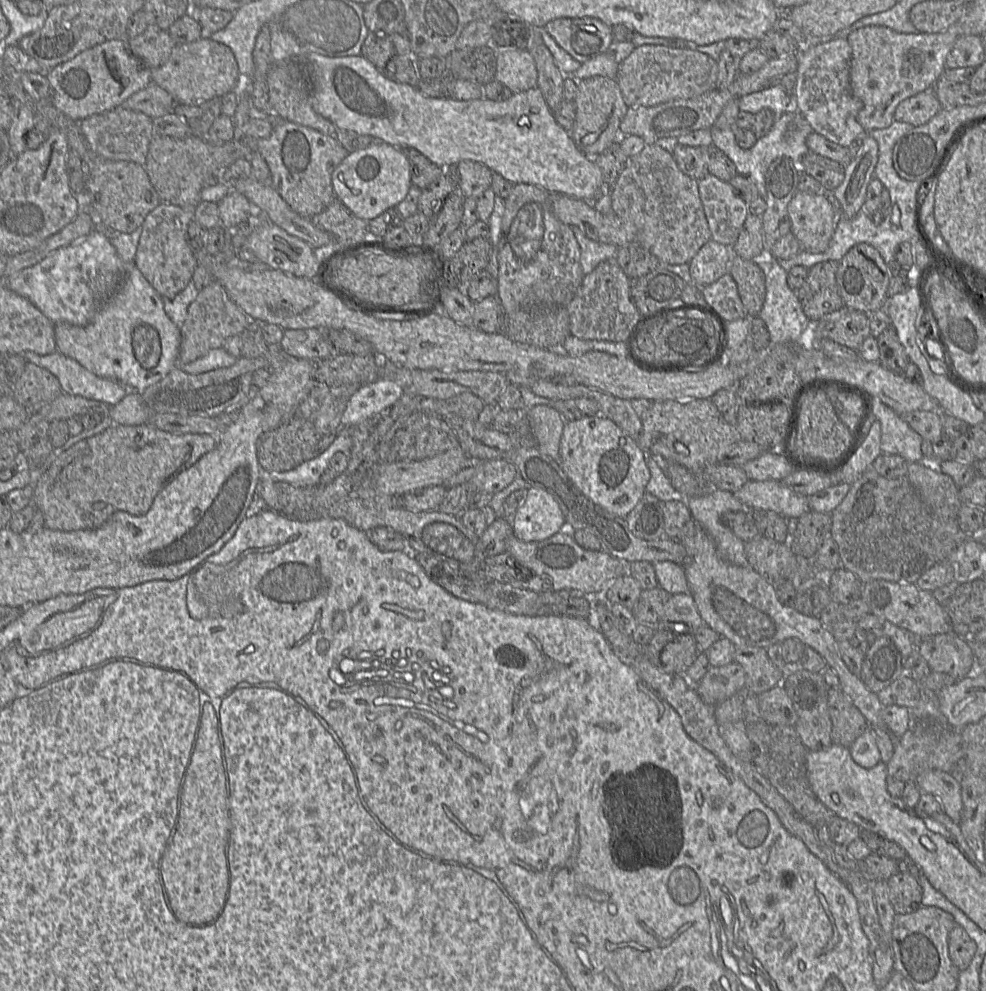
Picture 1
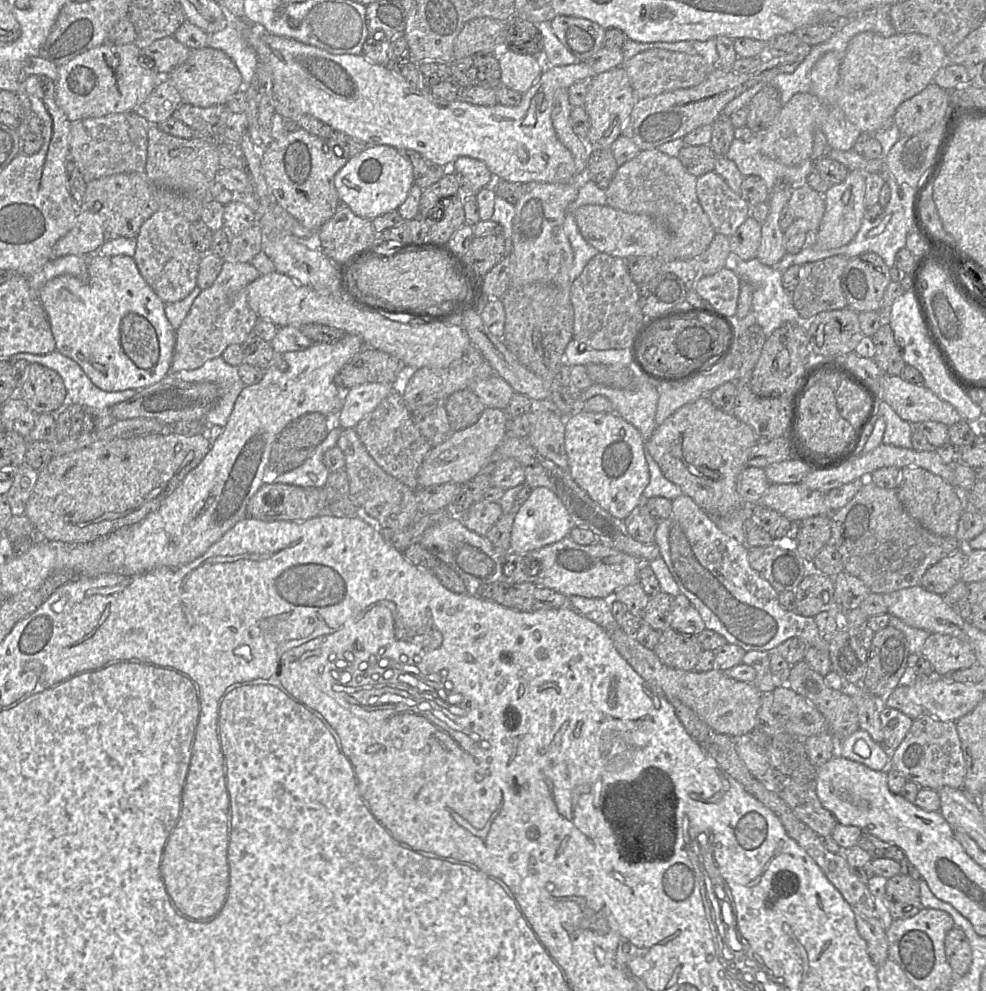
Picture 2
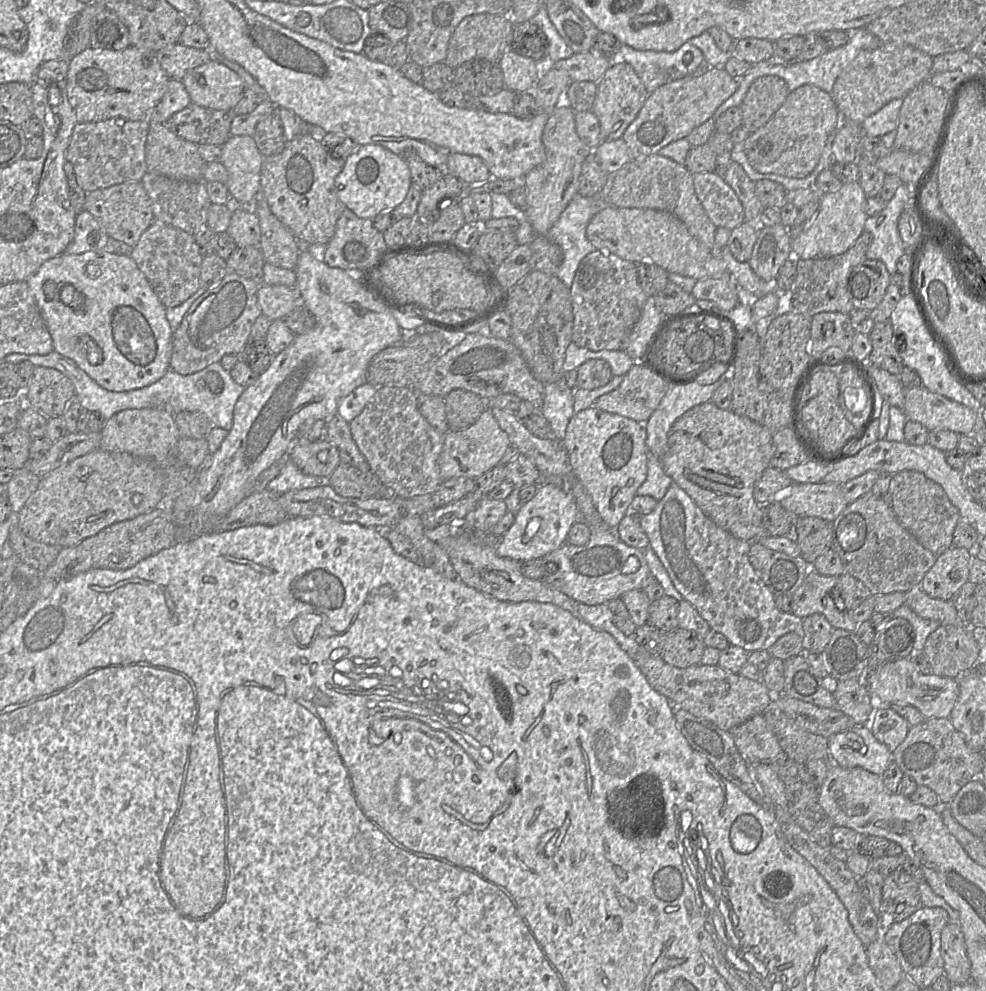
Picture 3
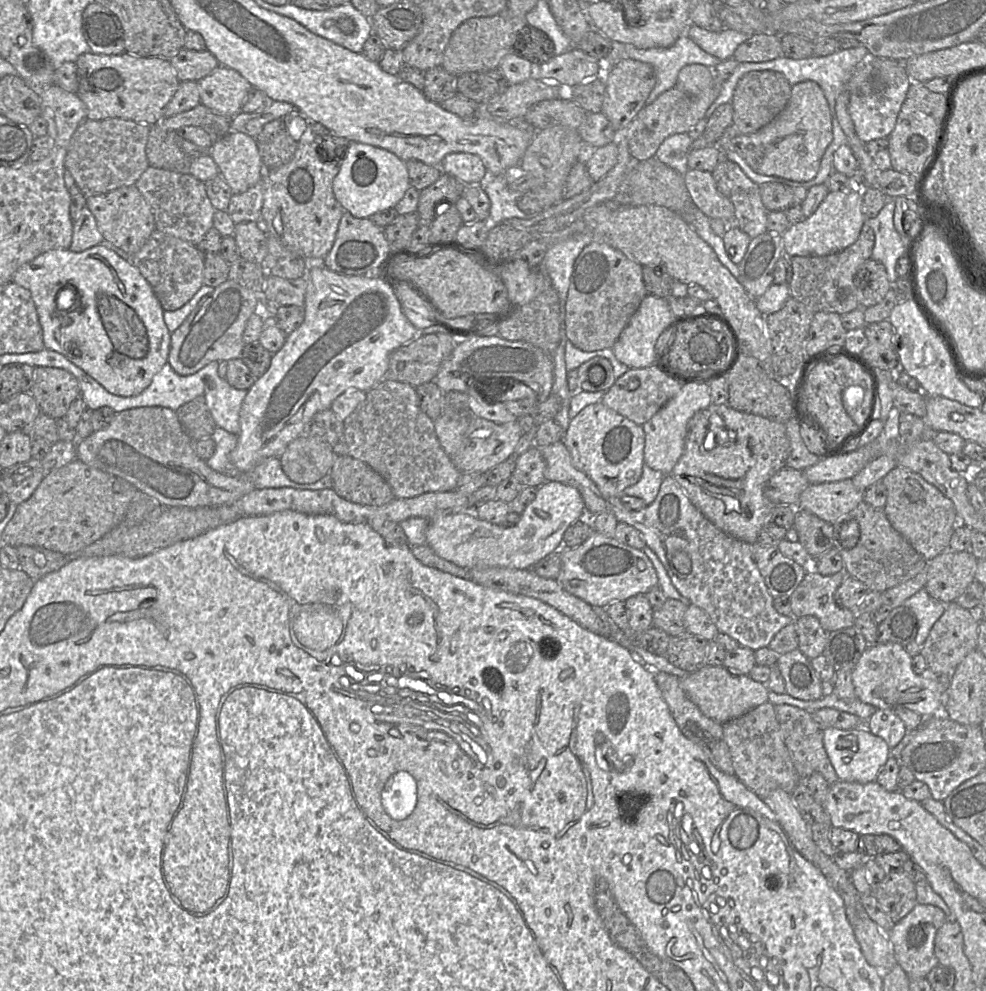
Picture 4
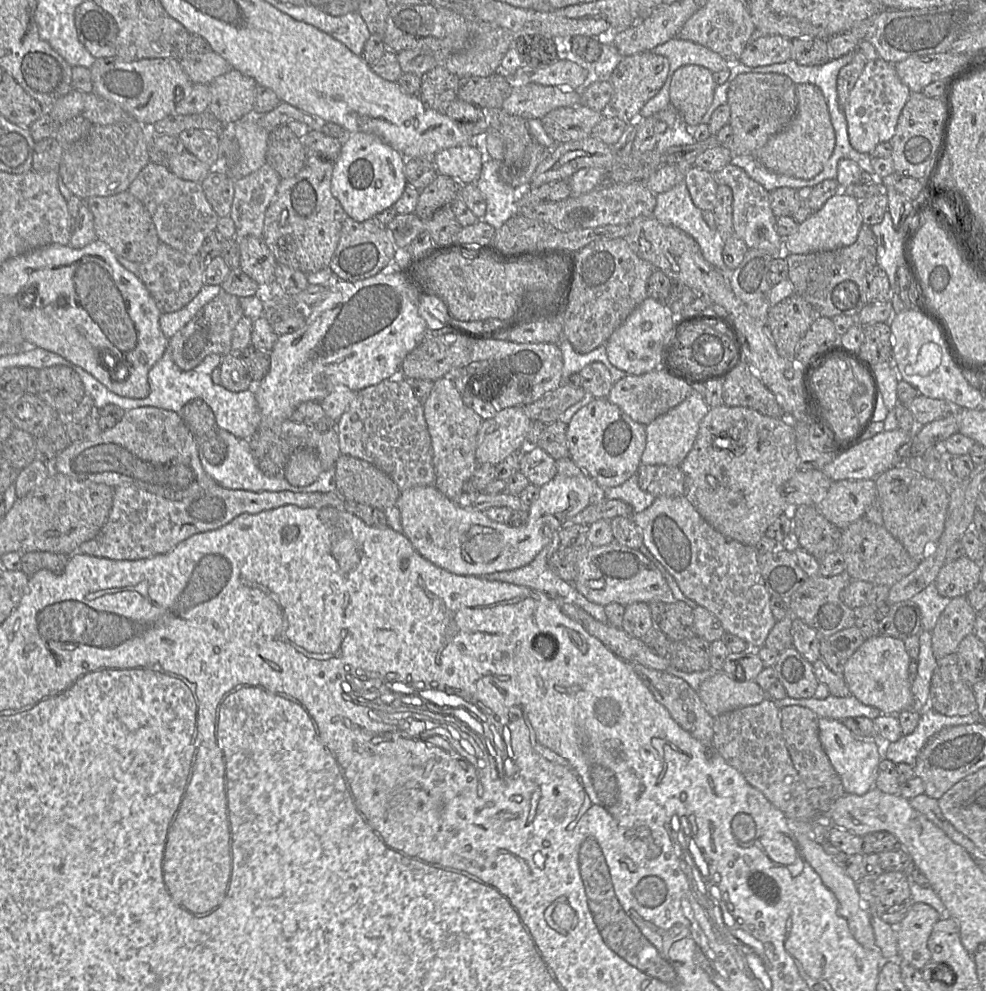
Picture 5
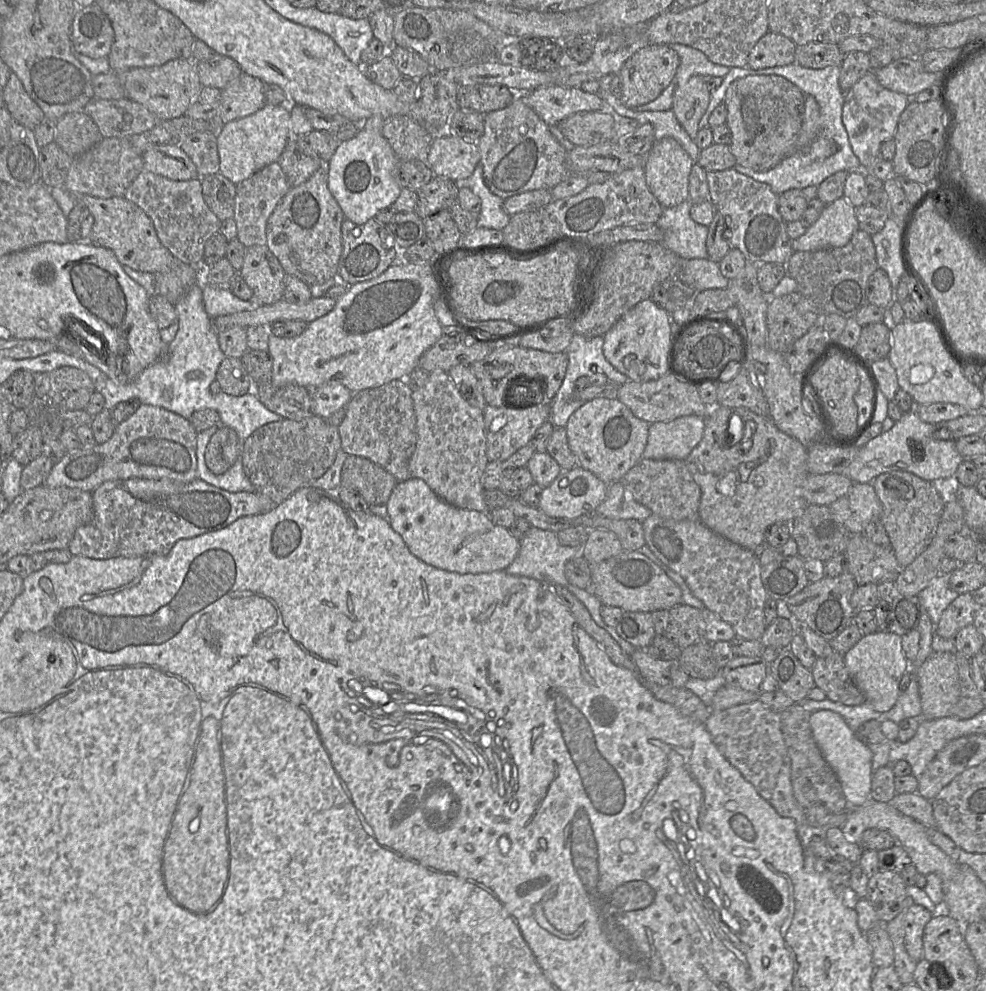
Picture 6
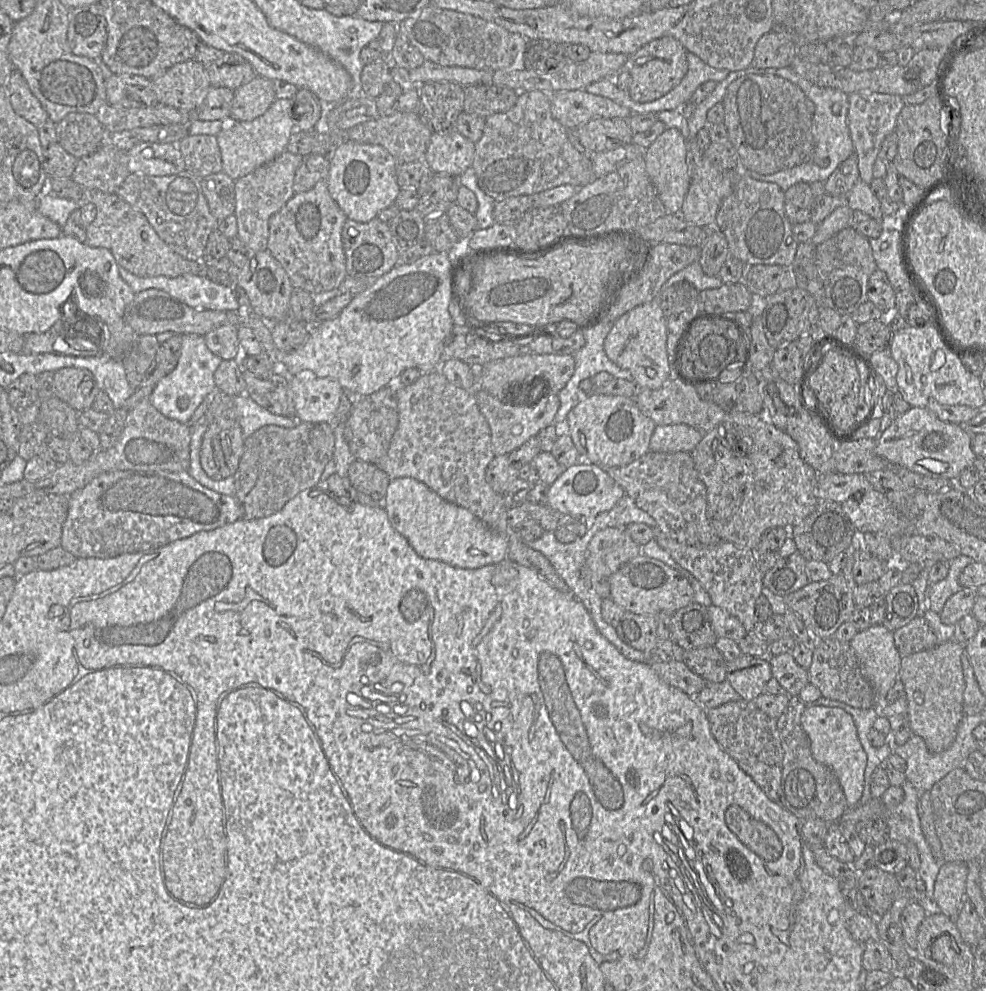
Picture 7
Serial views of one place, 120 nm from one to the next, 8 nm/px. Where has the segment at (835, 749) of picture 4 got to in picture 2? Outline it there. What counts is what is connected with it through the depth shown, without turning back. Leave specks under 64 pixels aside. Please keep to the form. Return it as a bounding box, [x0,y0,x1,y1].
[839,729,891,771]

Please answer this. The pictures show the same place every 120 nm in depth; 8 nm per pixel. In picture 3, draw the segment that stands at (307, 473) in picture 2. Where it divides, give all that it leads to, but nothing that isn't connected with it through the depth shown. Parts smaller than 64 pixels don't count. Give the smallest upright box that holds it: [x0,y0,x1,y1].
[267,459,330,494]

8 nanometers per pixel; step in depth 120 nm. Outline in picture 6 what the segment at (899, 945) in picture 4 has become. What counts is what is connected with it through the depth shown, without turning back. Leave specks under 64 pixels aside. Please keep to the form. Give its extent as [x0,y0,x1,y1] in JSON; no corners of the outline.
[905,903,932,962]

